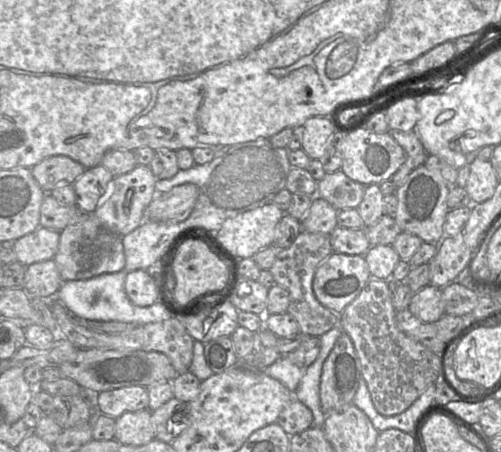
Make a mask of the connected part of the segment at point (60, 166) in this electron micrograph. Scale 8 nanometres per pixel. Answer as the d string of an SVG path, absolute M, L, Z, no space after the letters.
M63 155L47 157L30 169L46 193L61 184L73 184L86 170L81 163Z

